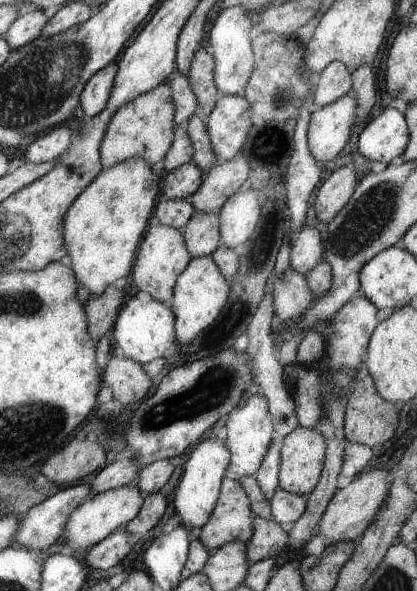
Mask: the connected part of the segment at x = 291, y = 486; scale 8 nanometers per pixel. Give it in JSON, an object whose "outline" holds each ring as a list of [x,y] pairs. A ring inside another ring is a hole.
{"outline":[[[296,428],[282,440],[281,463],[279,469],[279,488],[288,493],[307,498],[319,485],[322,477],[323,465],[327,455],[327,440],[314,428]]]}

